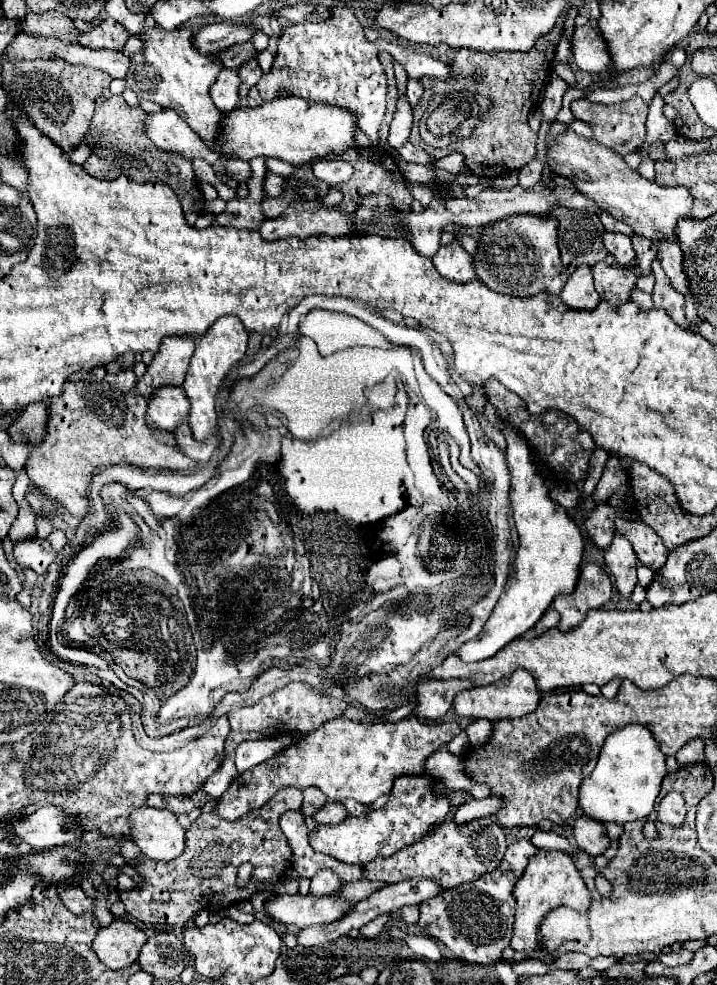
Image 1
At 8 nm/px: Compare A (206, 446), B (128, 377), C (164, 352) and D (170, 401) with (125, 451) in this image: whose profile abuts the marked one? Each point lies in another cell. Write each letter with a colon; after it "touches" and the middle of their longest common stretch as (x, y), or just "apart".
A: touches (181, 450)
B: touches (115, 389)
C: touches (140, 394)
D: touches (148, 425)

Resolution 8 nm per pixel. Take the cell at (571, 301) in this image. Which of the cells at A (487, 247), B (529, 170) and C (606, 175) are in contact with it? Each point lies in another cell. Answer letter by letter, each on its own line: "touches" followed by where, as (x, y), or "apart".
A: touches (564, 285)
B: apart
C: apart

